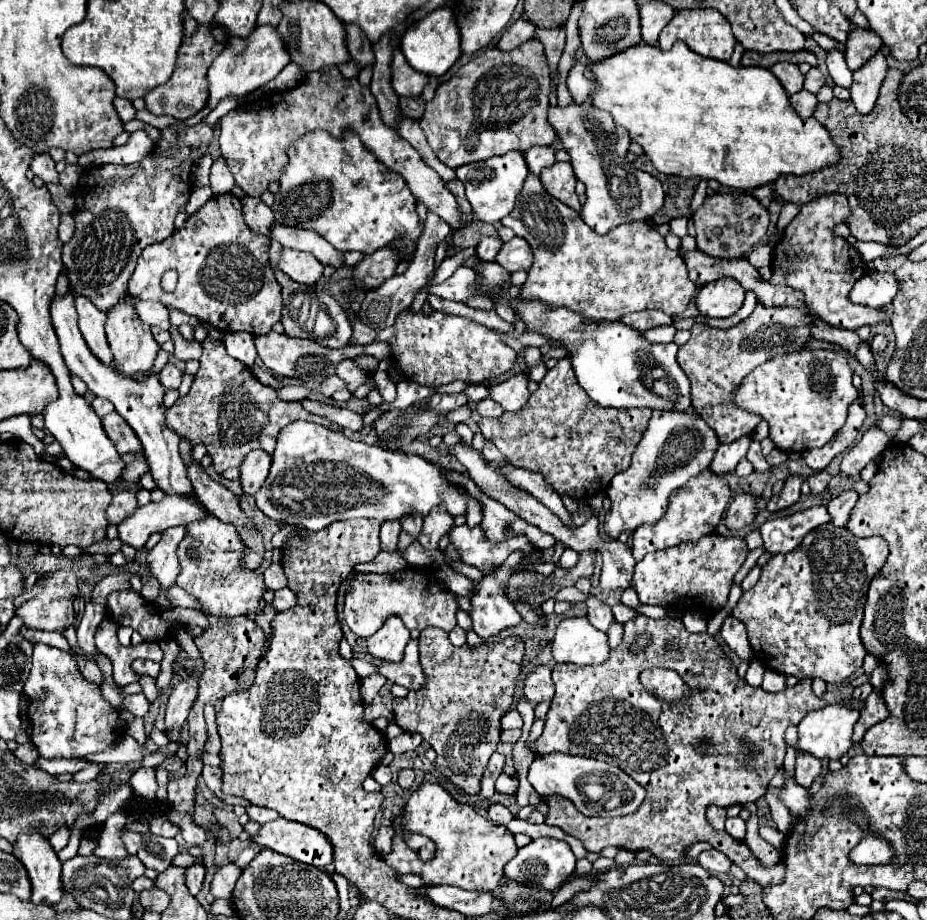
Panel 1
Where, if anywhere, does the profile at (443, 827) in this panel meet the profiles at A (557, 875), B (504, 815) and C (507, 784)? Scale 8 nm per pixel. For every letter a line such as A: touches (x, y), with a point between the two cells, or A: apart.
A: touches (508, 861)
B: touches (496, 823)
C: apart

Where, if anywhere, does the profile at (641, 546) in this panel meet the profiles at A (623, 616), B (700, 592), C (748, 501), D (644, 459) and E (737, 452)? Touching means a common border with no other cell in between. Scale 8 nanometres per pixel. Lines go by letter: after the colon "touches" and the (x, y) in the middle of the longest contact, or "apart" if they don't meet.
A: apart
B: touches (676, 545)
C: touches (726, 508)
D: touches (668, 502)
E: touches (716, 473)

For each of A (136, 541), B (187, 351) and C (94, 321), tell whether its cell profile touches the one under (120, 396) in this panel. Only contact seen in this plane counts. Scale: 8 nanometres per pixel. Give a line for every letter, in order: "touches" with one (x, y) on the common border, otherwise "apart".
A: touches (180, 493)
B: apart
C: touches (84, 338)

